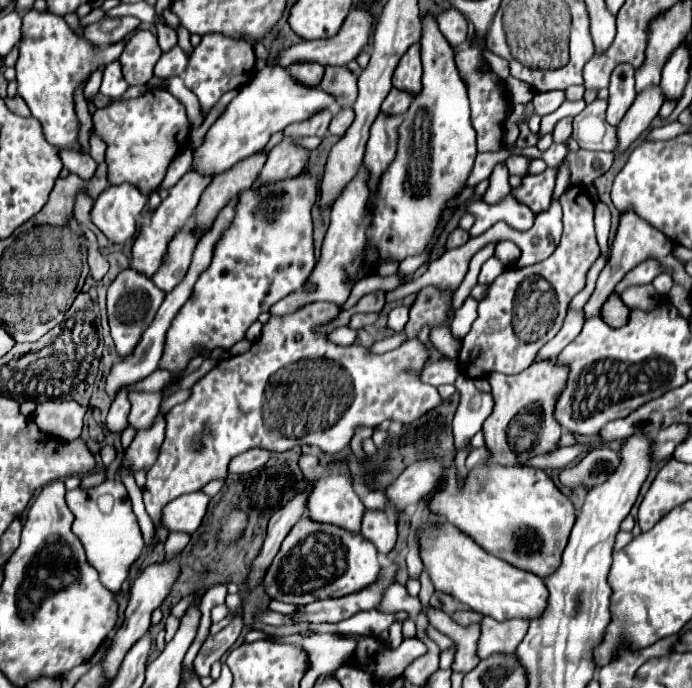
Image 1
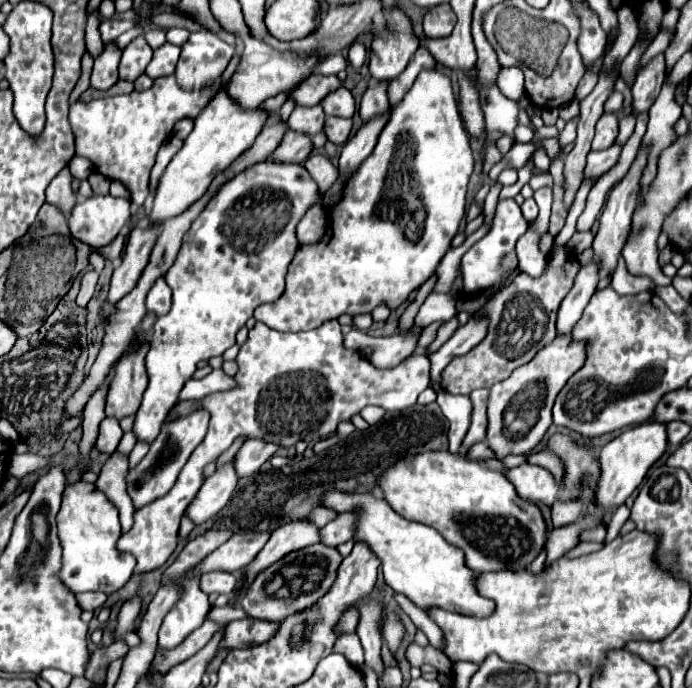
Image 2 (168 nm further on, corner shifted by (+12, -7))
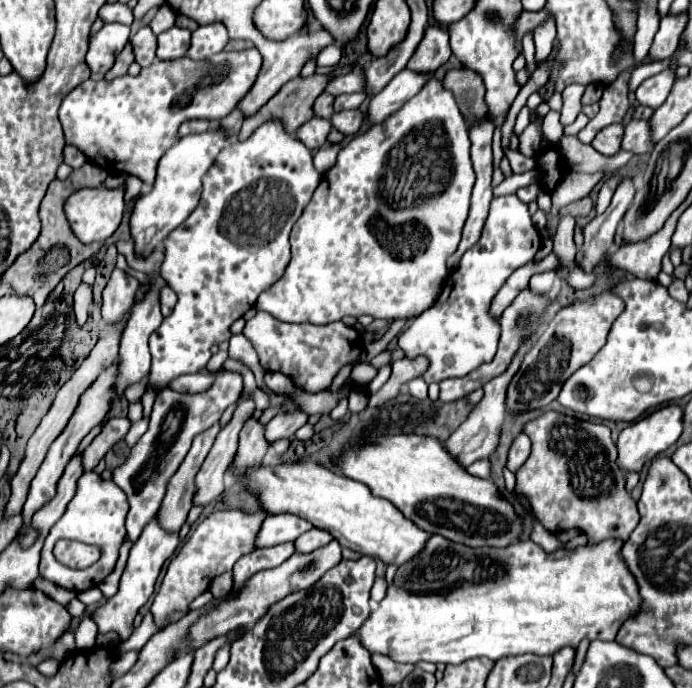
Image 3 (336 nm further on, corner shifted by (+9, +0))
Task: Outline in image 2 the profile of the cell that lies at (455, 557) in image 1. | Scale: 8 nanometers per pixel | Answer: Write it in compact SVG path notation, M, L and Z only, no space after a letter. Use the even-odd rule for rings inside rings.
M332 490L324 496L324 506L334 508L336 512L346 512L352 508L360 508L360 524L356 528L356 540L368 542L372 552L380 558L386 584L410 598L418 608L444 608L448 612L456 612L462 616L488 616L492 614L492 600L480 596L476 588L478 572L470 570L464 560L464 552L452 544L448 544L434 528L424 524L408 522L400 514L396 514L390 504L372 494L344 494Z

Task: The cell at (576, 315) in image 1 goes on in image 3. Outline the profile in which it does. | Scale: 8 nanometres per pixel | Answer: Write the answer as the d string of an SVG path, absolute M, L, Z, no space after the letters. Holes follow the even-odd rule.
M625 177L619 183L607 211L603 215L597 215L591 223L583 225L583 237L585 237L585 243L581 249L583 259L577 259L577 261L585 273L591 273L593 267L601 261L601 257L607 253L607 249L613 245L613 235L627 207L631 205L633 195L635 195L633 179Z

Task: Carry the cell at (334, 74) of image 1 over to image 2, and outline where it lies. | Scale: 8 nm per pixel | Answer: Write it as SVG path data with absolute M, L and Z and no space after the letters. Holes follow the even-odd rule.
M340 86L336 92L330 92L322 102L322 110L326 116L340 116L352 118L354 114L354 98L346 86Z

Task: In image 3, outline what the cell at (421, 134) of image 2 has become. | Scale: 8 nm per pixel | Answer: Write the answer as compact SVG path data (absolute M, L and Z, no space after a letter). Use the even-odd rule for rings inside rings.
M431 77L425 87L421 89L421 93L417 93L411 101L407 101L397 113L393 113L391 117L387 117L387 121L369 127L365 133L353 137L339 153L337 163L323 175L323 181L319 183L319 187L315 189L309 205L303 209L299 221L293 225L291 231L291 261L283 273L283 277L271 285L269 289L265 289L257 303L255 309L267 311L273 317L287 321L287 323L315 323L315 325L325 325L331 321L339 321L345 315L351 317L361 317L361 315L371 315L373 319L383 319L383 321L411 321L415 317L419 317L423 311L431 309L431 305L437 301L441 289L443 289L443 281L449 275L447 269L447 257L453 255L457 251L457 245L461 241L461 229L465 225L467 213L469 213L469 197L471 197L471 187L475 183L475 173L473 173L473 165L469 159L469 137L467 137L467 125L463 123L463 115L459 113L459 107L455 103L455 97L451 91L443 89L441 81Z

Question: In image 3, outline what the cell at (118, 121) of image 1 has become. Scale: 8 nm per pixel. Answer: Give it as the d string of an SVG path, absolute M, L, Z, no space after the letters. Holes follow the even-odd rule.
M245 49L235 53L217 53L207 61L191 61L187 55L175 61L155 61L143 67L137 77L123 75L113 81L93 81L87 79L75 87L59 107L59 121L63 125L67 145L77 147L89 161L97 163L105 171L119 171L139 177L145 185L153 185L159 159L165 151L179 141L179 125L187 119L207 119L219 121L229 115L243 95L251 89L261 69L261 55L257 49Z

